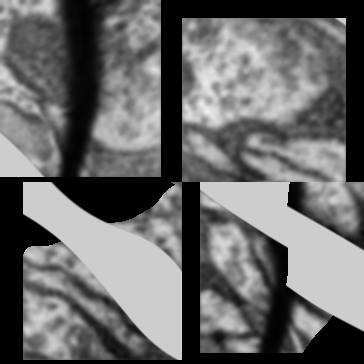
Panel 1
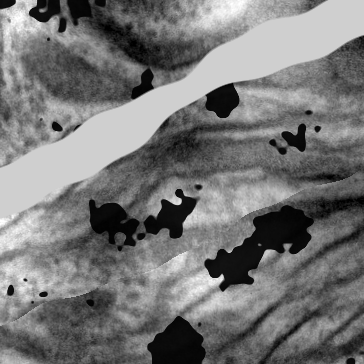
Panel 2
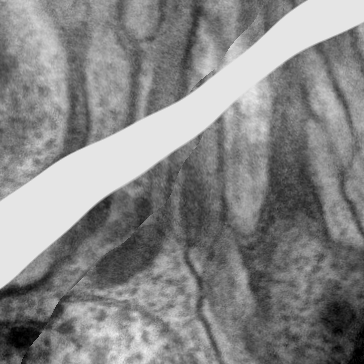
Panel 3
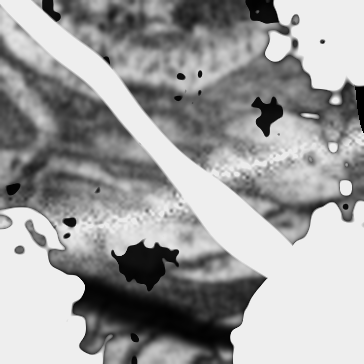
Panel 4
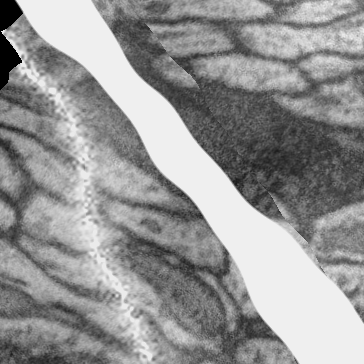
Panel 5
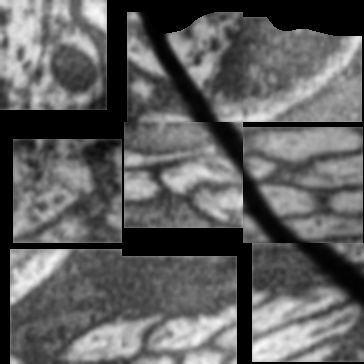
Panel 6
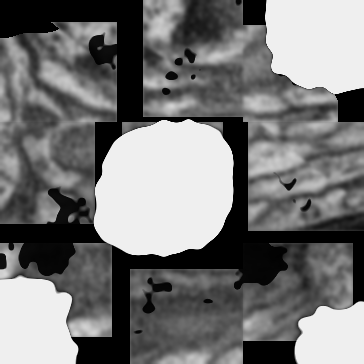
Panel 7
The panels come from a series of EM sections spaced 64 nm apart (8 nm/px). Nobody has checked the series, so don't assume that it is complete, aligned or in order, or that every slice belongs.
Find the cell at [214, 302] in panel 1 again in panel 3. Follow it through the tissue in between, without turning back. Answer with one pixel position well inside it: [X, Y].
[339, 216]

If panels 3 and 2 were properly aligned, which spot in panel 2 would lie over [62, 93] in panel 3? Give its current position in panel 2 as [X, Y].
[195, 34]

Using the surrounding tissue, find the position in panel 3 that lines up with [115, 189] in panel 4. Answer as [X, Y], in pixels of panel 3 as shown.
[168, 170]

